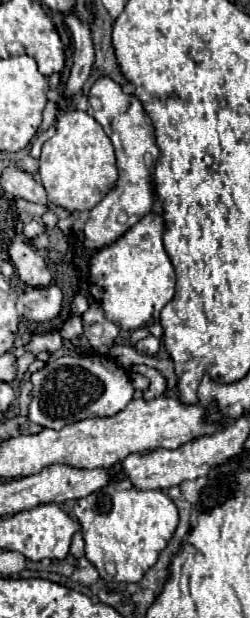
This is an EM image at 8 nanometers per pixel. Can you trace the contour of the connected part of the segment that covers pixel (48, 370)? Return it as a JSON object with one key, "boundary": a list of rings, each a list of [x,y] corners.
{"boundary":[[[61,356],[49,360],[41,370],[31,374],[33,400],[29,406],[29,420],[43,426],[61,430],[77,420],[95,416],[115,416],[125,410],[133,398],[133,386],[127,372],[117,366],[109,356]]]}

